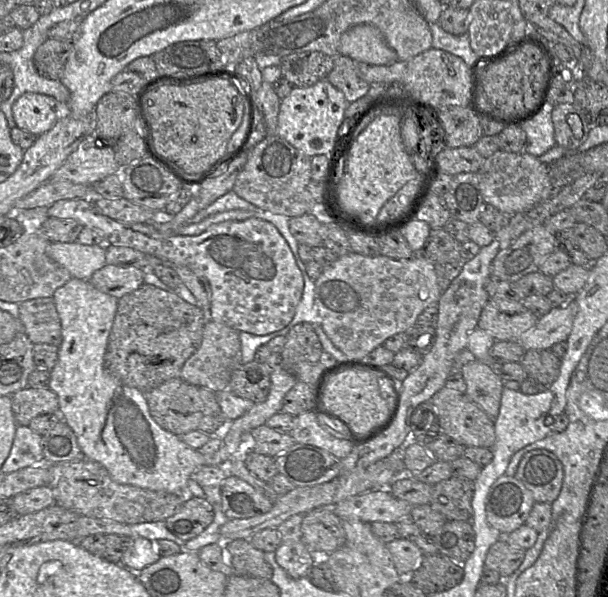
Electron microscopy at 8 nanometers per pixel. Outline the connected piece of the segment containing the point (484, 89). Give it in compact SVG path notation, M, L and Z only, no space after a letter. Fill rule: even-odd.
M526 44L505 59L477 71L475 106L503 120L516 119L532 111L540 100L546 81L547 59L533 44Z

